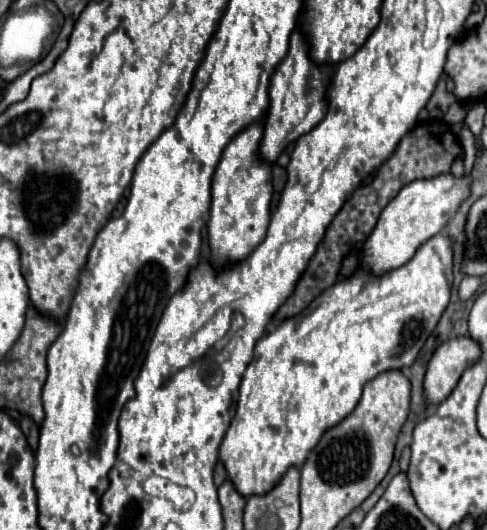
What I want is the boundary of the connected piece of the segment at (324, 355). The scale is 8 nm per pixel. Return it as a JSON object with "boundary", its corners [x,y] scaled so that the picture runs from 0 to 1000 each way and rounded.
{"boundary":[[[891,443],[834,500],[784,523],[727,511],[653,557],[616,594],[583,602],[550,625],[526,647],[522,677],[493,723],[485,783],[452,840],[452,870],[480,923],[497,938],[559,926],[583,892],[595,881],[620,881],[657,825],[731,768],[756,719],[784,700],[842,692],[924,568],[924,538],[928,466],[916,443]]]}

